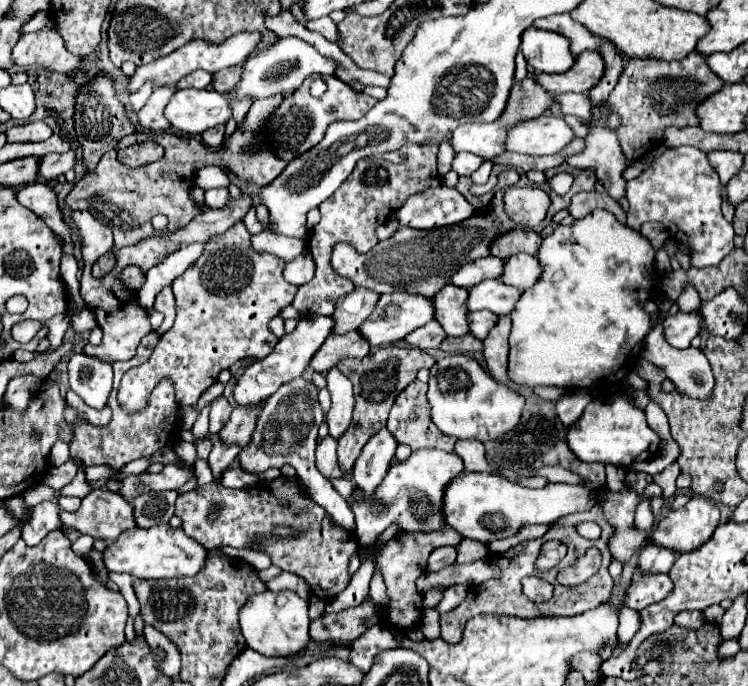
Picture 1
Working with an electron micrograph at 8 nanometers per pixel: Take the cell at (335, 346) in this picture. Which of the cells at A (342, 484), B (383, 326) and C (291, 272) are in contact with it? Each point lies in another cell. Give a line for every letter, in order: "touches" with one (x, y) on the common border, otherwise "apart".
A: apart
B: touches (364, 339)
C: apart

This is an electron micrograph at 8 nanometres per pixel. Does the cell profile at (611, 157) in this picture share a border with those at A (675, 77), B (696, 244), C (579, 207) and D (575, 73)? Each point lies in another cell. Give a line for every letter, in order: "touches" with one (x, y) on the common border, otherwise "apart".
A: touches (619, 143)
B: touches (625, 188)
C: touches (606, 194)
D: apart

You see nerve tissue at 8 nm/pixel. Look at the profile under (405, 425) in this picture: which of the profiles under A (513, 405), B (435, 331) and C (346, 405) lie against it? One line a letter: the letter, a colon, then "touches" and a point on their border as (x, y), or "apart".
A: touches (431, 418)
B: apart
C: apart

